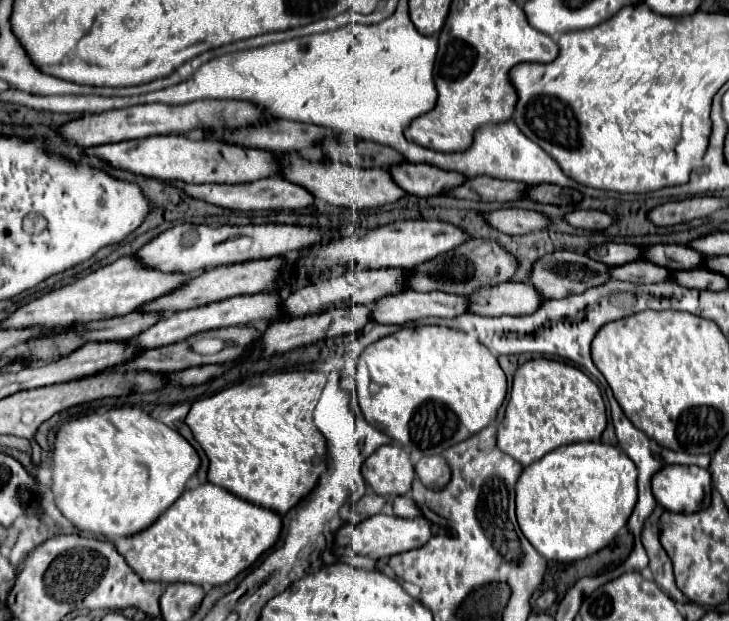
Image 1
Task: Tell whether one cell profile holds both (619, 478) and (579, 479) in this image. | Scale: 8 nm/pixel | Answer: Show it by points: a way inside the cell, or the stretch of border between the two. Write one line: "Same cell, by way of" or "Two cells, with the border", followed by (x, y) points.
Same cell, by way of (616, 482)

